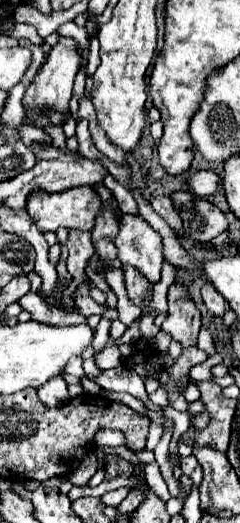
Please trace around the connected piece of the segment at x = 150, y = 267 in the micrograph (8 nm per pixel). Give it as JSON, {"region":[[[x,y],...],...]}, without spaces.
{"region":[[[123,216],[115,236],[117,258],[121,264],[137,268],[151,284],[161,280],[163,242],[161,236],[141,216]]]}

